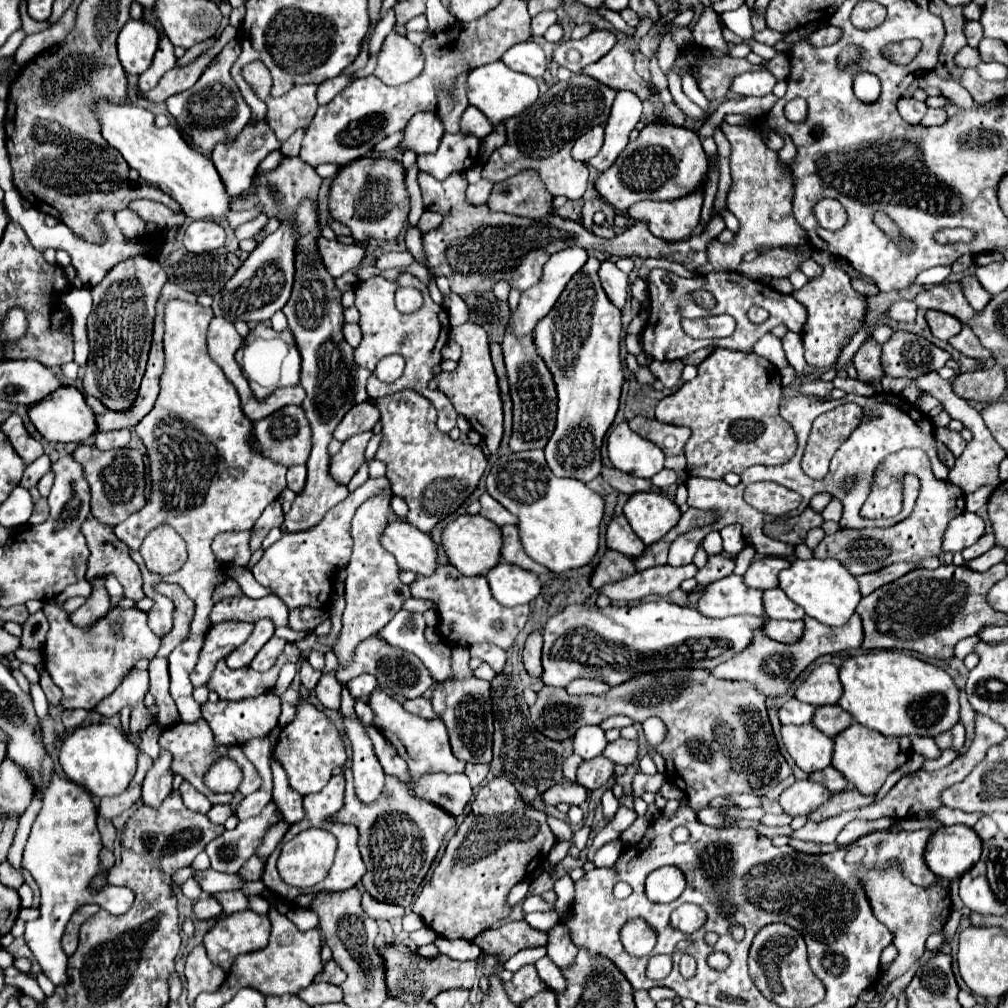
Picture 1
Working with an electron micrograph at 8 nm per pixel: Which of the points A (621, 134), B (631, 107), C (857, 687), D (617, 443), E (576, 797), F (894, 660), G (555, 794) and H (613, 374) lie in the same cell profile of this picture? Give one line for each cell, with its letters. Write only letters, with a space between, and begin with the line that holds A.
A B
C F
D
E G
H

